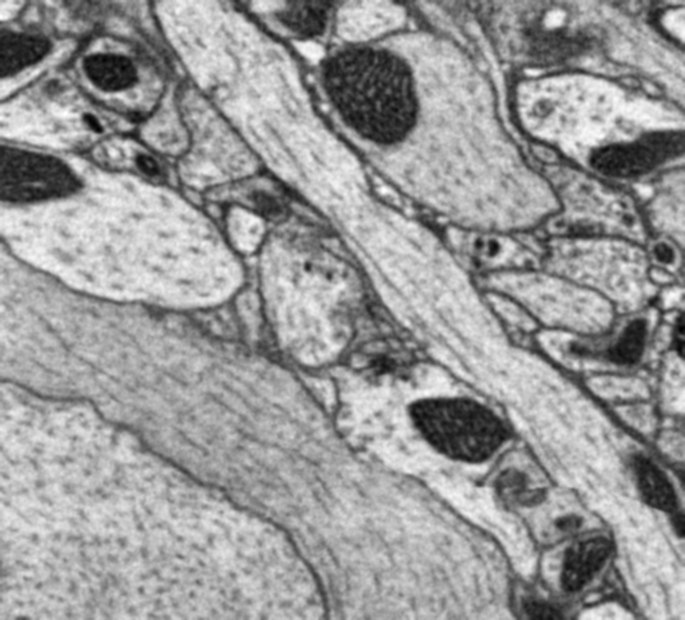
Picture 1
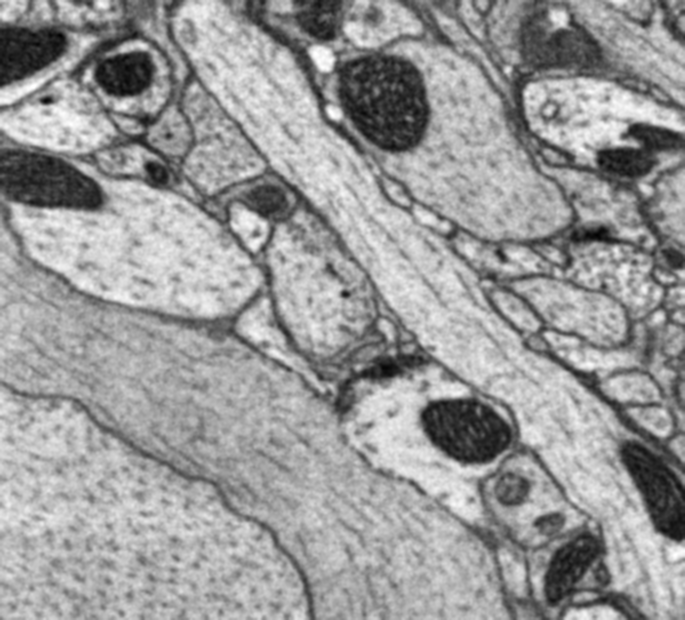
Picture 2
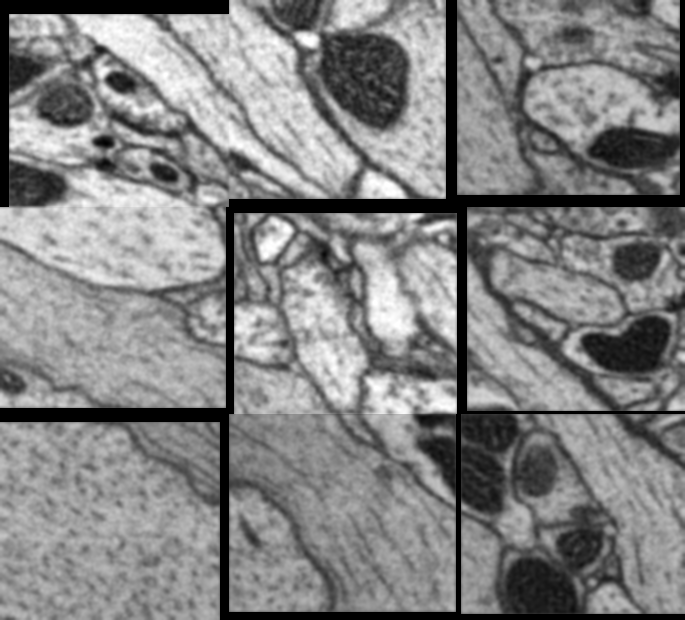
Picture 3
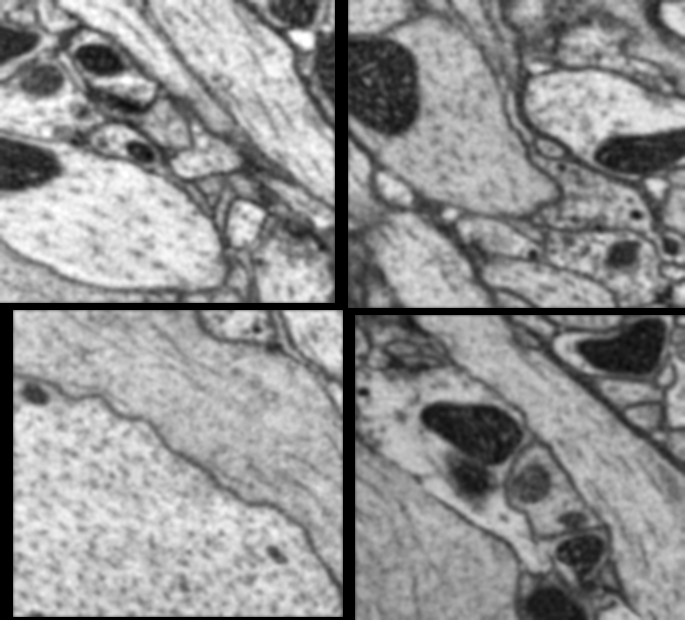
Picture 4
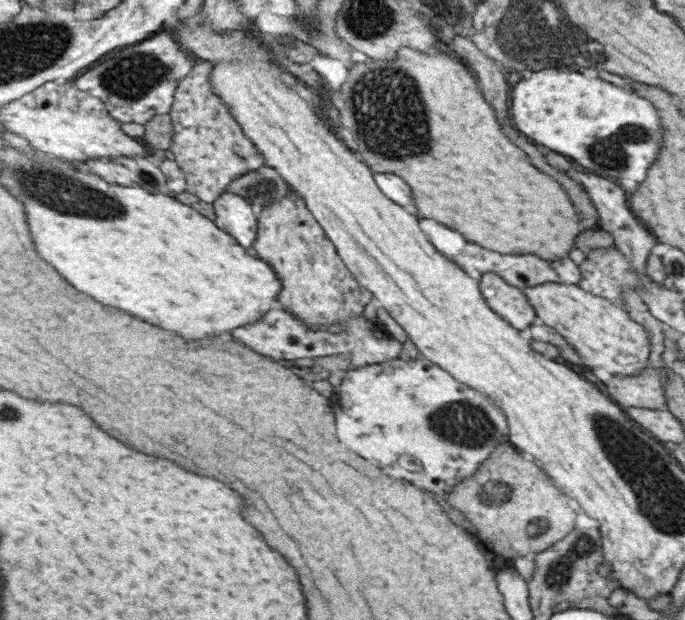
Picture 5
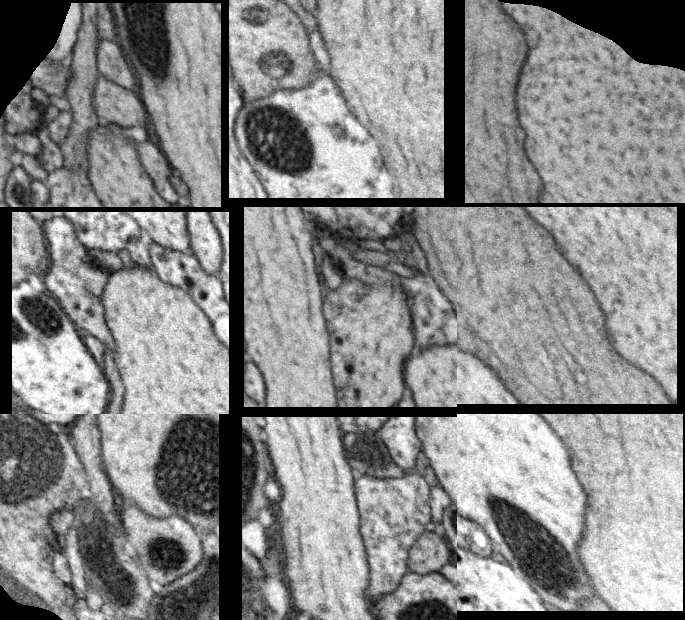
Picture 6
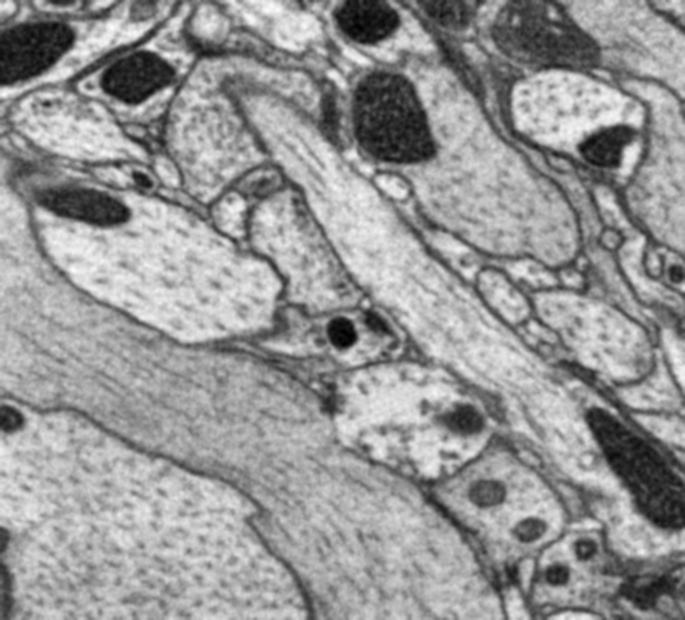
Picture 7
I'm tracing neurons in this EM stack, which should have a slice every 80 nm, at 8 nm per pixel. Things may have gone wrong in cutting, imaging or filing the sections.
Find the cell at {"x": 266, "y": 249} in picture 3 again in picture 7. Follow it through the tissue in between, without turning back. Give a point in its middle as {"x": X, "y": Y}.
{"x": 231, "y": 215}

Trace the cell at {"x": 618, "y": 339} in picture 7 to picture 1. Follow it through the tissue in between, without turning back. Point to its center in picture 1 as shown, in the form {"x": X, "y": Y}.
{"x": 555, "y": 303}

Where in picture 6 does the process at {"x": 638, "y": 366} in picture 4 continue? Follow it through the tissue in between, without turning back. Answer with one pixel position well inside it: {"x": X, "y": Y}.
{"x": 150, "y": 156}

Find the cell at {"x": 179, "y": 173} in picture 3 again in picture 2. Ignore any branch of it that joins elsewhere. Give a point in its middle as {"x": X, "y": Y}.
{"x": 136, "y": 159}

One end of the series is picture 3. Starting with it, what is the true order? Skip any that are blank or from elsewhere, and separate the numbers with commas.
3, 4, 1, 2, 6, 5, 7

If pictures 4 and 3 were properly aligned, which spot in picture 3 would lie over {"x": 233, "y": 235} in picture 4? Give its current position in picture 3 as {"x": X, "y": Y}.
{"x": 255, "y": 253}

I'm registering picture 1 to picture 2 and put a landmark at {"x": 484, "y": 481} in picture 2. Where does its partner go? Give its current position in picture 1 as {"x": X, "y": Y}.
{"x": 474, "y": 479}

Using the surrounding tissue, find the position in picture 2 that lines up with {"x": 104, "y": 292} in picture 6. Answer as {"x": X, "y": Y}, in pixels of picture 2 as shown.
{"x": 572, "y": 210}

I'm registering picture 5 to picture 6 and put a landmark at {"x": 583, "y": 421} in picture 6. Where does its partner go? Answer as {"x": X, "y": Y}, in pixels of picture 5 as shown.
{"x": 72, "y": 320}

